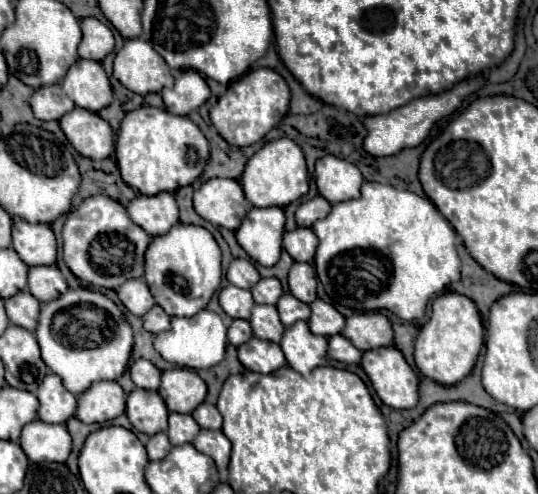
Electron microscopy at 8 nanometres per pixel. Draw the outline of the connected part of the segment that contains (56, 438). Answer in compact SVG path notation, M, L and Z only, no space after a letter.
M34 420L22 428L20 446L32 462L66 462L72 450L72 438L64 424Z

